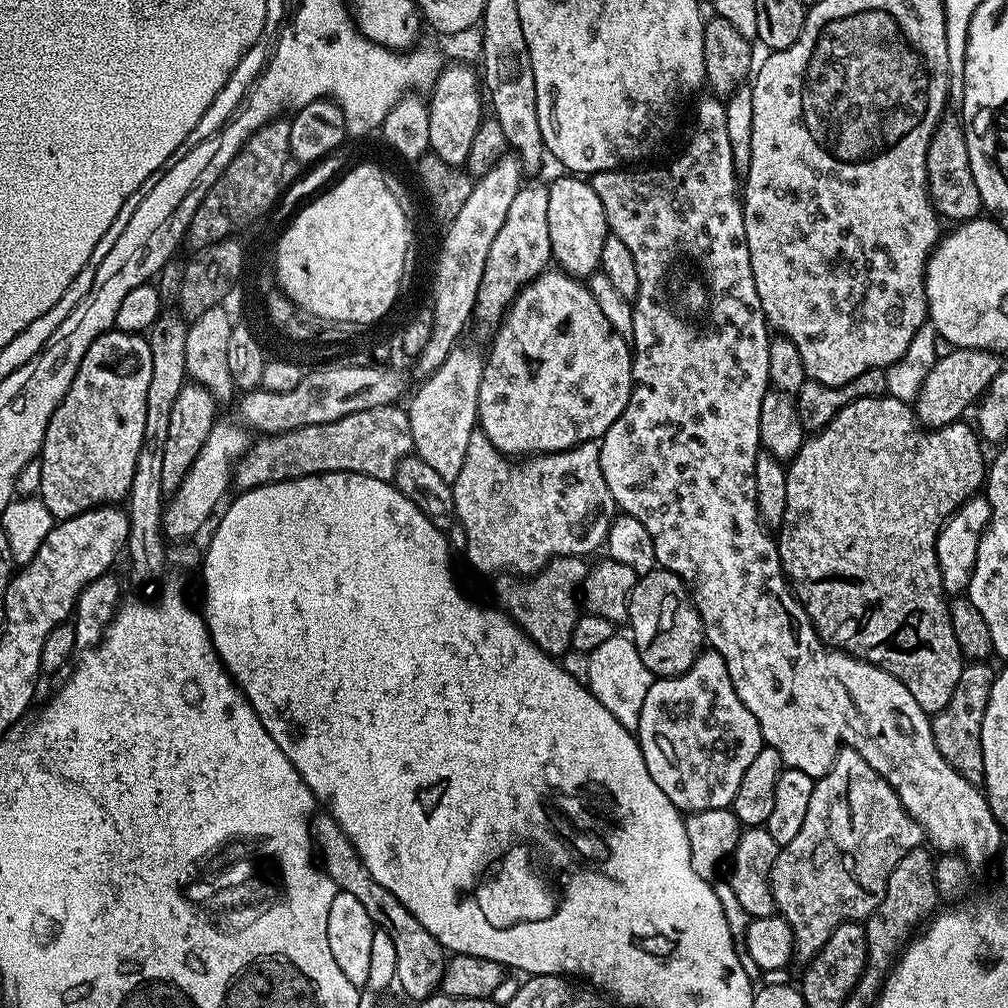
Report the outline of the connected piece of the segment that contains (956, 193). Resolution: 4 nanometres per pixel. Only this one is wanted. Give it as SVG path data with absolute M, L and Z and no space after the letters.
M948 114L941 119L928 147L926 154L928 198L941 217L949 216L952 222L963 222L977 219L981 215L982 205L978 186L974 182L974 174L970 170L970 154L964 141L964 125L955 115L953 116Z

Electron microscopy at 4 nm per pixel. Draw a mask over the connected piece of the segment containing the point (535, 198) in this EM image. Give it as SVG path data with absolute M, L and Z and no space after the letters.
M525 183L518 190L510 210L506 213L505 224L494 242L490 254L486 257L485 270L482 271L481 285L478 286L474 320L477 324L499 325L504 319L512 300L535 276L541 276L552 260L550 246L550 226L546 222L546 202L548 184Z

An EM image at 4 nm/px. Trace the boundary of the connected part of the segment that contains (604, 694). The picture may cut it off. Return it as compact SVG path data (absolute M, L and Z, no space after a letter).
M615 634L588 656L589 690L594 698L598 698L598 702L602 702L602 706L606 706L606 710L610 710L610 714L614 714L614 718L618 718L618 722L622 722L622 726L626 726L626 730L635 733L642 714L642 702L646 702L646 690L650 690L654 679L646 662L642 662L642 654L638 654L636 644L627 635Z

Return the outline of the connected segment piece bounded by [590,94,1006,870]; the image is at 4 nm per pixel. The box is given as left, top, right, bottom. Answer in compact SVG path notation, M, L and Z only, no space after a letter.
M708 94L705 95L705 100L697 99L696 104L696 121L692 124L692 137L688 140L688 145L684 148L684 153L681 154L677 160L669 162L665 168L644 168L641 172L632 172L636 170L613 170L611 172L593 172L590 176L590 183L594 194L598 194L598 198L602 201L602 210L606 210L606 222L608 223L608 230L611 235L622 238L622 242L629 248L631 256L634 258L634 266L638 269L638 290L636 291L636 299L632 306L632 321L634 322L634 330L630 337L630 347L632 350L632 393L630 394L630 402L626 402L626 410L622 410L622 414L614 422L614 426L610 426L610 430L606 430L606 434L599 441L600 445L600 461L602 462L602 478L606 478L606 486L612 495L612 501L616 503L617 509L623 515L633 516L638 518L638 522L642 522L642 526L646 526L646 534L650 534L650 538L654 542L654 554L656 555L656 563L659 567L673 572L673 574L680 579L689 590L698 614L702 618L702 626L704 627L704 639L710 645L711 651L722 654L722 662L726 662L726 670L730 674L730 682L734 686L734 690L738 694L738 698L742 698L742 702L746 706L746 710L750 710L750 714L754 714L754 718L758 722L758 730L762 730L762 738L764 739L767 747L778 750L780 755L780 762L784 768L793 768L794 770L802 770L802 774L810 774L814 778L819 778L826 775L830 770L830 766L834 762L836 753L841 746L852 748L858 754L862 754L862 758L866 762L870 762L870 766L874 766L874 770L882 778L886 778L886 782L898 794L898 798L902 802L902 806L910 814L910 818L914 818L914 822L918 822L924 830L927 843L933 849L937 848L937 853L940 854L959 854L960 857L973 869L979 870L983 866L984 860L988 860L992 855L995 857L1001 851L1000 847L1004 844L1004 836L1006 836L1005 829L1001 828L1000 824L994 818L994 814L988 805L988 798L984 795L983 791L977 785L971 784L966 778L962 778L962 774L958 774L958 770L954 770L954 766L950 766L950 762L946 762L946 758L942 758L942 754L938 750L938 746L934 742L934 734L932 733L932 722L929 713L922 710L922 706L918 706L918 702L914 702L914 694L910 694L910 690L906 690L906 686L897 678L897 676L890 675L886 670L882 670L878 666L874 666L865 660L857 660L856 657L848 655L846 652L841 652L838 648L826 646L824 641L821 640L820 635L816 632L816 627L810 622L810 618L806 614L804 605L799 600L794 598L794 593L787 583L780 584L782 581L782 569L780 566L780 555L776 549L776 540L770 535L769 529L765 527L763 521L759 518L758 506L755 502L755 480L754 480L754 466L756 455L762 451L760 446L760 431L758 430L758 414L762 406L762 398L770 390L770 381L768 379L768 371L770 370L770 350L768 349L768 341L770 339L770 329L768 320L764 317L762 310L762 302L758 302L758 290L754 290L754 270L750 270L750 250L746 246L746 226L744 225L744 206L742 203L741 193L738 191L738 173L734 166L734 150L730 150L730 133L726 130L726 110L724 104L721 103L717 97Z

